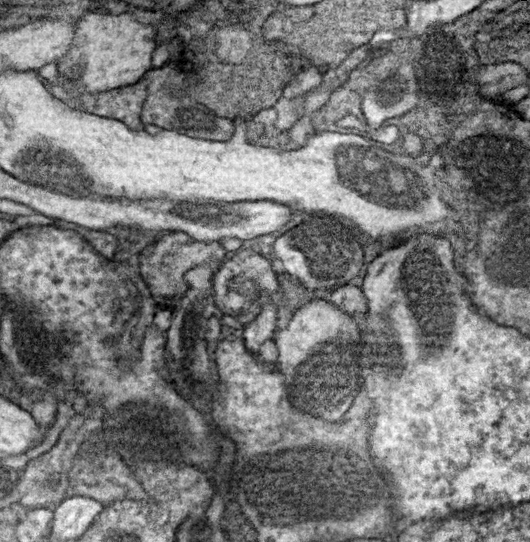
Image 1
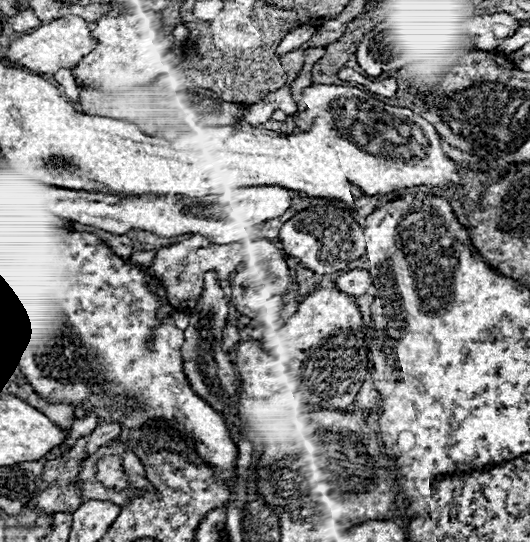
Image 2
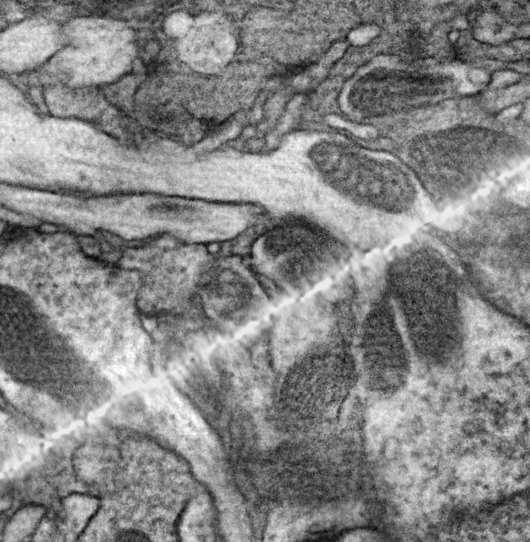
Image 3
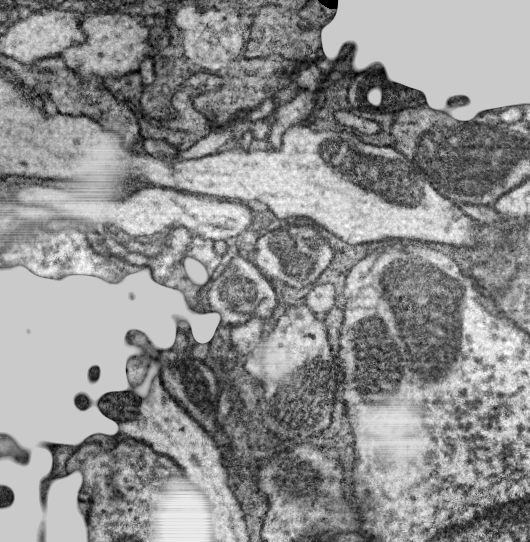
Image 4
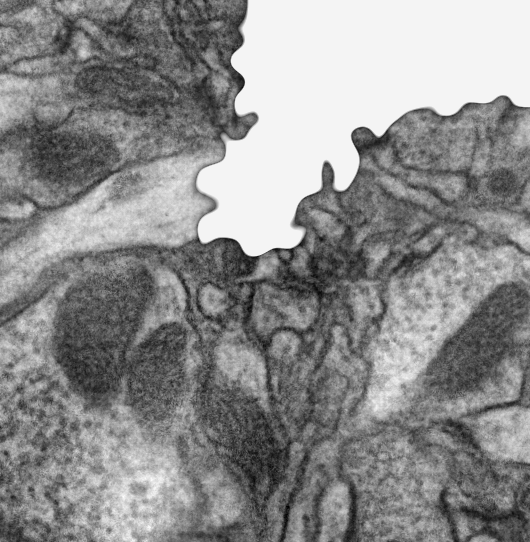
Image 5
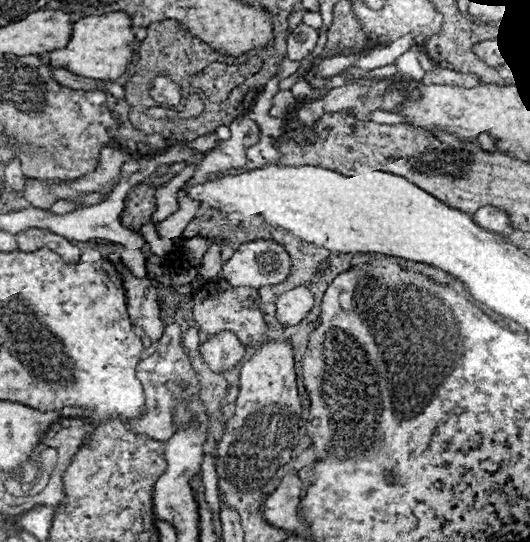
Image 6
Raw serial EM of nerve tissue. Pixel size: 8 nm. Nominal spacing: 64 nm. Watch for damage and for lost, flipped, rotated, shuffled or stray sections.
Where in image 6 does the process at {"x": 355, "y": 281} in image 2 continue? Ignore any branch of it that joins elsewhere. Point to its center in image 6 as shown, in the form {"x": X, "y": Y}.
{"x": 294, "y": 306}

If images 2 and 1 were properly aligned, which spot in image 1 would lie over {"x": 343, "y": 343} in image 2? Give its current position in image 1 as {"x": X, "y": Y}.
{"x": 333, "y": 360}

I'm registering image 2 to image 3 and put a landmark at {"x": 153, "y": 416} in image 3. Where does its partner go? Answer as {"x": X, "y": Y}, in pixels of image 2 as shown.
{"x": 173, "y": 425}

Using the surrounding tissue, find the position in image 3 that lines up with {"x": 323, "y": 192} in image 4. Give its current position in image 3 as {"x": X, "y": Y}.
{"x": 316, "y": 196}

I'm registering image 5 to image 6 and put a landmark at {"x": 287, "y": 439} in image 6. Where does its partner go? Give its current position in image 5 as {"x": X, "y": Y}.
{"x": 220, "y": 437}

